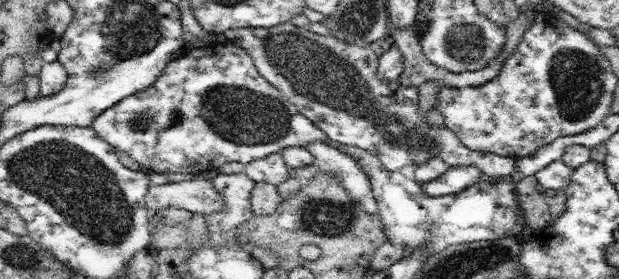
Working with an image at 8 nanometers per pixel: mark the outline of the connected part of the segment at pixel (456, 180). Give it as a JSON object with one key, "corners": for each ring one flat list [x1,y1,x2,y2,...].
{"corners":[[474,165,449,167,442,176,430,182,422,182,424,193,430,197,450,196,461,190,466,190,469,186,476,184,480,180,482,171]]}

